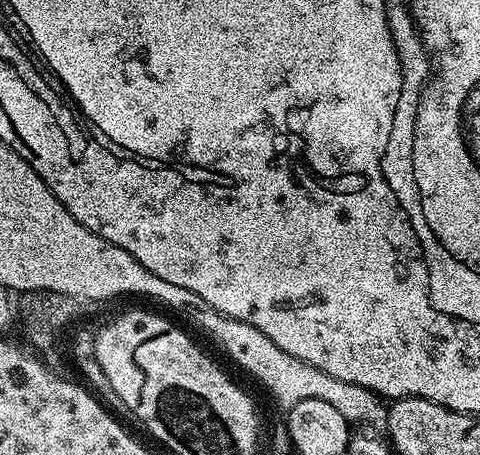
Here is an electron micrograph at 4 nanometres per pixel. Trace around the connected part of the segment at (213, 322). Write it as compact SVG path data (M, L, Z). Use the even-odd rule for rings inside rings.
M200 308L196 318L204 325L204 330L249 374L257 378L270 393L274 401L291 404L298 400L326 400L326 404L334 404L338 412L349 424L358 425L360 428L383 427L386 422L386 406L380 395L373 390L362 388L358 384L350 384L290 356L290 352L282 352L270 336L266 336L257 326L251 326L245 322L239 322L220 314L217 310Z

